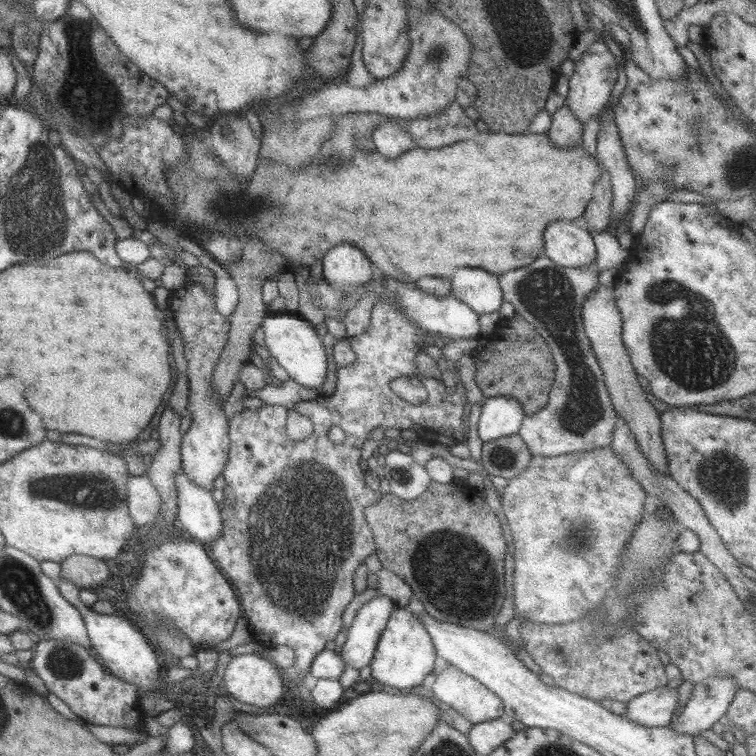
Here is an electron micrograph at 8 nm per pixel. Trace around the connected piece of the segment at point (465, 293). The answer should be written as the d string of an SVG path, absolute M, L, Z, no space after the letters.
M459 268L450 278L450 295L467 304L478 315L499 310L503 302L498 275L482 268Z

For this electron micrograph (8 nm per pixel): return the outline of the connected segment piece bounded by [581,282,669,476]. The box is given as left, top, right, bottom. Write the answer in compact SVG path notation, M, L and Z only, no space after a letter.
M597 282L593 292L589 292L585 296L585 302L581 306L583 330L587 335L587 339L591 342L591 349L593 349L593 353L598 359L599 368L603 371L603 382L605 383L605 388L607 388L615 414L629 425L629 430L633 434L641 452L643 452L643 456L647 458L647 462L659 474L669 476L667 465L665 465L665 451L663 451L663 443L661 443L660 414L646 400L639 382L637 382L637 372L633 370L628 358L629 354L627 354L621 340L621 314L617 310L617 304L615 304L611 289L613 290L612 286L603 286Z

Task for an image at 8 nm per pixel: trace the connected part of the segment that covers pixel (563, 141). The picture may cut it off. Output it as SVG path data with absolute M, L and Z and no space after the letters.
M561 106L551 115L550 128L545 135L556 148L574 148L581 141L583 127L567 106Z

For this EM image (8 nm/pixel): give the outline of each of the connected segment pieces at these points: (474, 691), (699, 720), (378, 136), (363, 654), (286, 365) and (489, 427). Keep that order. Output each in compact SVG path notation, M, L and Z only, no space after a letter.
M439 661L433 670L433 684L431 684L432 696L435 700L449 705L454 711L457 711L464 719L472 724L489 722L497 718L505 718L504 709L501 700L497 695L487 690L479 681L467 676L457 668L448 663Z
M729 675L701 680L693 685L686 706L673 722L669 722L669 727L679 734L693 736L710 729L730 708L737 689L735 679Z
M382 121L379 127L371 132L375 151L385 158L397 158L399 154L415 148L409 132L401 129L396 122Z
M373 596L355 612L339 654L346 667L359 670L370 664L381 632L396 608L387 596Z
M269 310L259 326L263 330L263 346L268 350L269 355L277 361L277 364L285 369L288 378L305 388L316 389L325 382L328 350L321 346L320 336L309 321L299 314Z
M489 396L481 405L477 436L481 442L491 442L518 432L523 408L511 396Z

